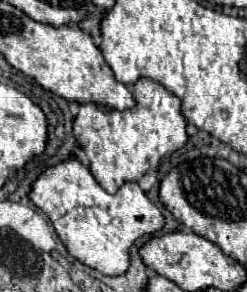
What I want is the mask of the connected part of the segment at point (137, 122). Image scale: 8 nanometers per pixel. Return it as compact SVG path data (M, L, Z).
M138 80L134 84L134 98L136 98L136 106L124 112L112 112L106 106L84 104L80 106L80 112L74 120L74 136L78 144L84 148L86 156L90 158L90 172L96 178L96 182L100 182L100 186L110 194L114 194L126 182L138 182L146 172L156 170L160 166L160 160L168 158L188 142L186 120L182 116L182 100L178 96L168 92L158 82Z

